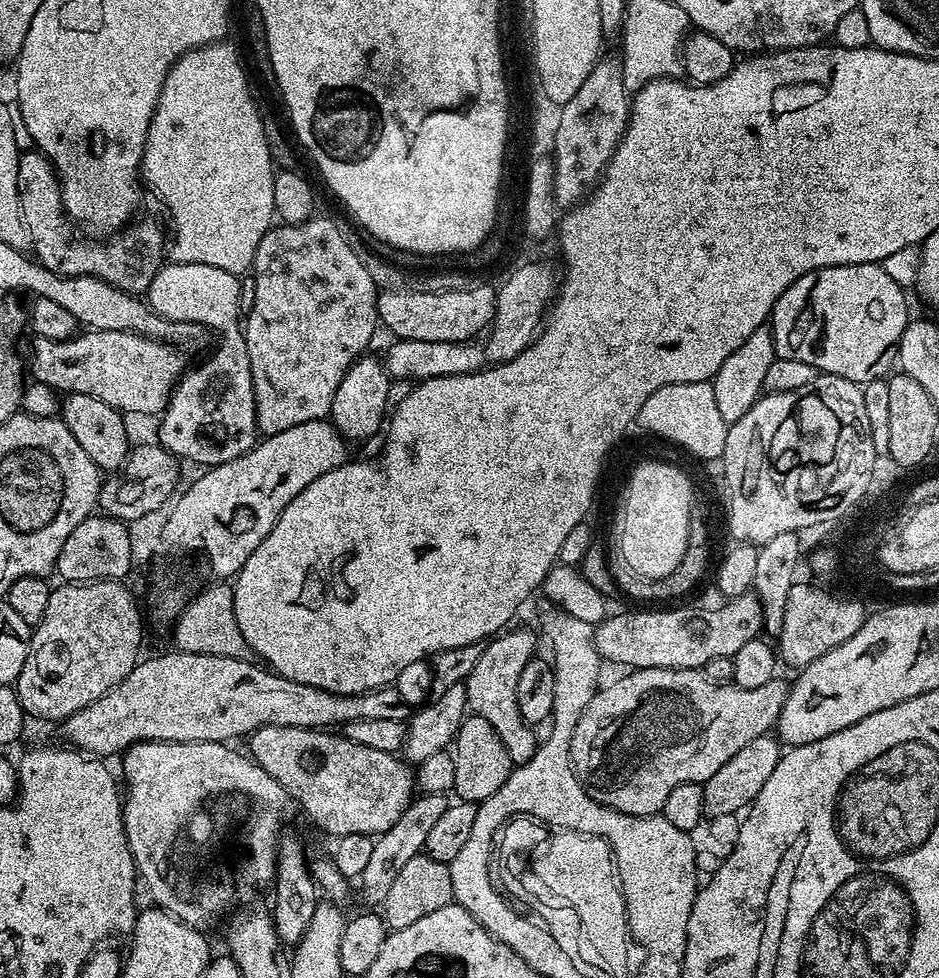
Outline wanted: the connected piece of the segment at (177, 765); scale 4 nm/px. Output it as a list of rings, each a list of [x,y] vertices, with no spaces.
[[[143,740],[140,744],[133,744],[127,752],[123,753],[124,780],[128,783],[126,799],[123,801],[124,833],[136,863],[139,879],[148,887],[148,896],[153,905],[170,913],[174,918],[181,920],[186,926],[196,928],[207,933],[224,916],[224,911],[232,904],[232,895],[236,892],[236,879],[240,876],[240,864],[244,864],[244,880],[252,888],[264,888],[273,883],[276,878],[276,849],[280,847],[284,828],[284,815],[288,812],[290,797],[288,789],[283,788],[262,766],[252,759],[251,755],[243,751],[235,752],[235,747],[227,743],[218,742],[162,742],[161,740]]]

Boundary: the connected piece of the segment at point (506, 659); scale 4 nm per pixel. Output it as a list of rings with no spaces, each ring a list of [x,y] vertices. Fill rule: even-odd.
[[[516,626],[489,639],[481,647],[478,662],[462,685],[466,690],[468,712],[486,718],[486,722],[494,726],[494,734],[498,734],[502,746],[506,746],[506,754],[512,759],[513,765],[530,762],[530,758],[534,758],[538,743],[537,729],[526,723],[518,710],[518,678],[522,678],[526,662],[530,662],[537,655],[536,638],[538,639],[538,636],[535,631],[527,632],[526,629]]]

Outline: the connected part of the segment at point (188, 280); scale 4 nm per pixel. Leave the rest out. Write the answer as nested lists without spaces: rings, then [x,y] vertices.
[[[166,262],[158,270],[158,274],[154,274],[154,282],[150,282],[146,293],[148,305],[156,312],[167,313],[168,304],[188,304],[188,323],[201,324],[206,330],[212,331],[213,328],[220,332],[220,345],[217,346],[216,353],[205,364],[200,364],[197,368],[189,367],[185,371],[173,396],[168,400],[168,407],[159,417],[158,443],[184,462],[193,460],[196,464],[204,464],[200,466],[225,464],[246,455],[258,442],[254,382],[250,374],[250,353],[246,350],[240,311],[240,281],[241,277],[226,270],[218,270],[218,266],[202,266],[202,262]]]

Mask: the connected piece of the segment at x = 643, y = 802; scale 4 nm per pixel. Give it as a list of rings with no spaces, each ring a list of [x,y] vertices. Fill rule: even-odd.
[[[638,668],[627,674],[592,695],[582,718],[578,718],[578,726],[574,726],[570,758],[578,782],[594,802],[631,816],[655,816],[674,786],[704,785],[714,778],[742,746],[775,729],[782,706],[789,699],[789,681],[781,678],[754,689],[742,689],[734,683],[710,682],[703,671],[695,668]]]

